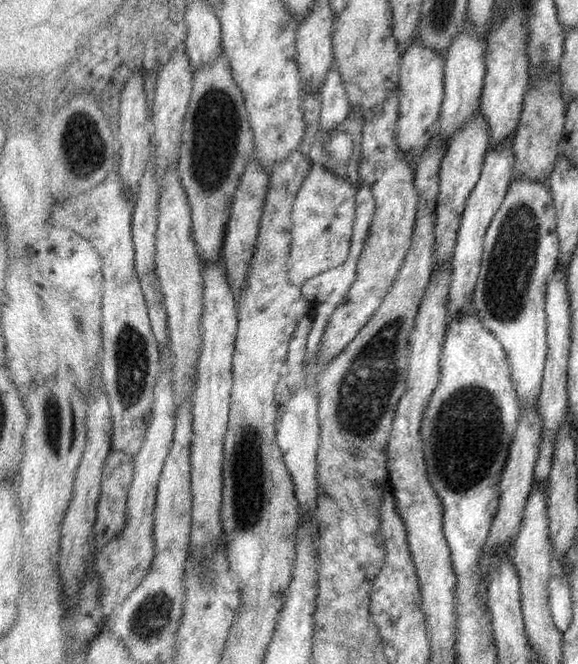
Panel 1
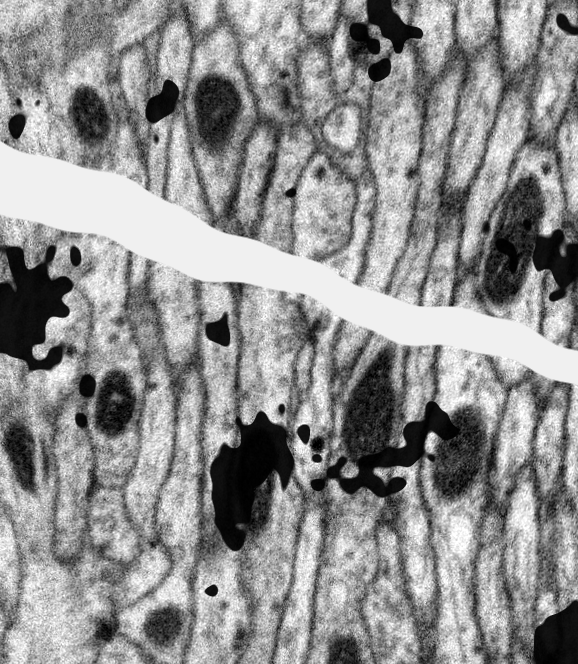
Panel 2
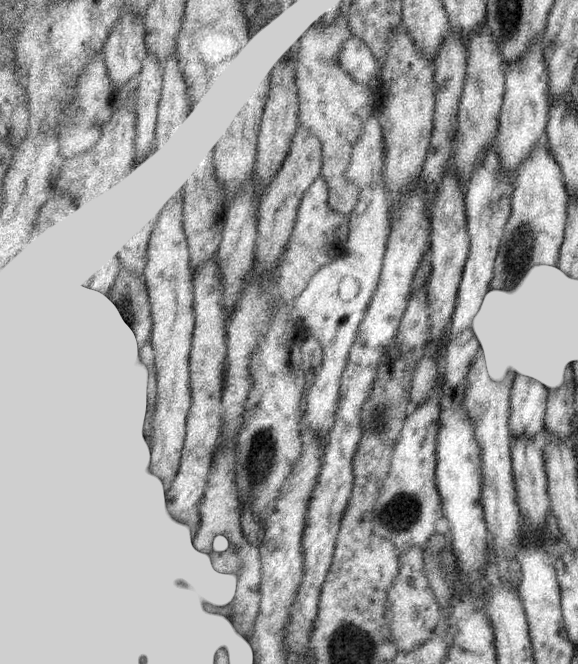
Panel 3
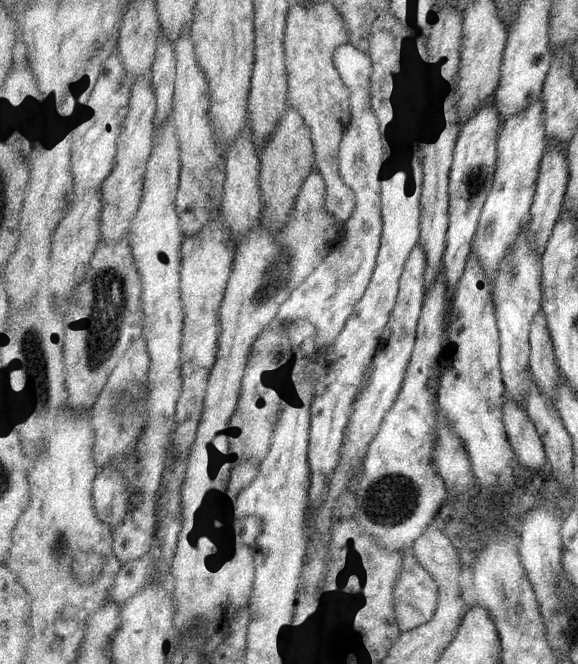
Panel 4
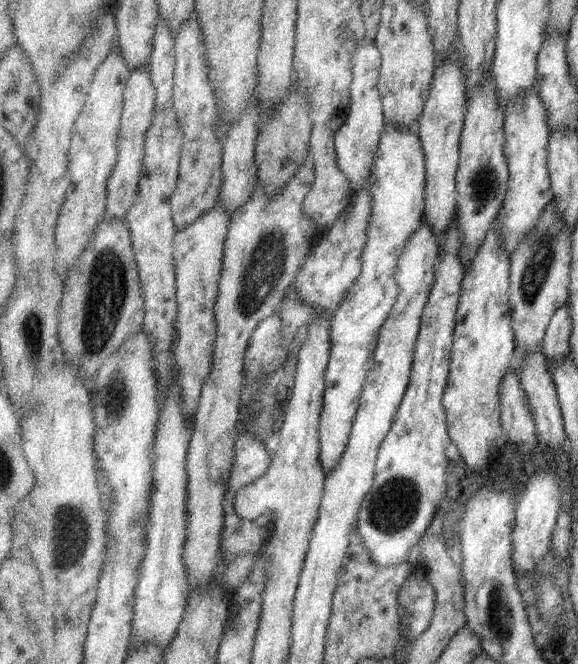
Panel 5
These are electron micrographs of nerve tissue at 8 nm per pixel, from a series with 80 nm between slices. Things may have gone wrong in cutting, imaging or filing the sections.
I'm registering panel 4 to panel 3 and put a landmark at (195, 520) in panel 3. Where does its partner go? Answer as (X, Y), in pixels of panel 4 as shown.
(182, 511)

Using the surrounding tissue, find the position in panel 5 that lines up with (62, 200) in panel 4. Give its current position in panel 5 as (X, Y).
(63, 192)

